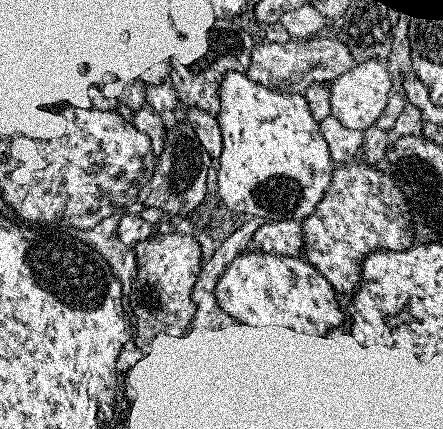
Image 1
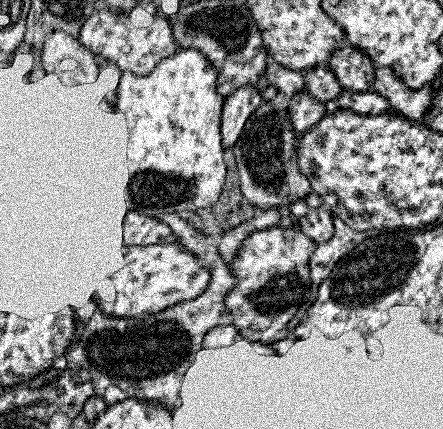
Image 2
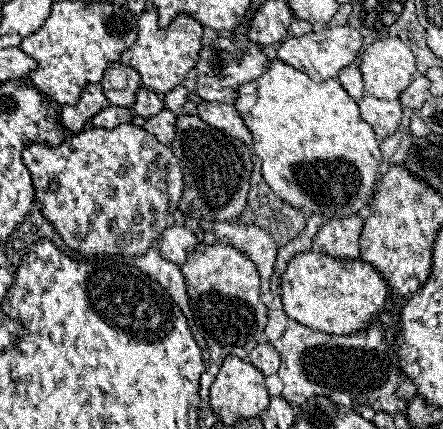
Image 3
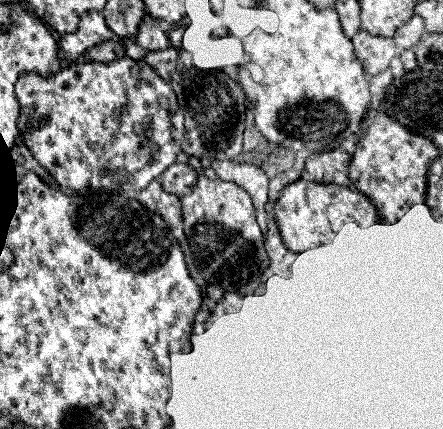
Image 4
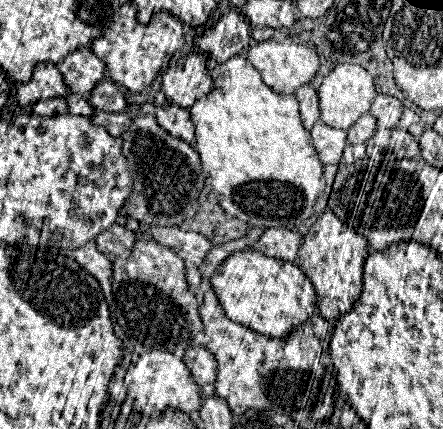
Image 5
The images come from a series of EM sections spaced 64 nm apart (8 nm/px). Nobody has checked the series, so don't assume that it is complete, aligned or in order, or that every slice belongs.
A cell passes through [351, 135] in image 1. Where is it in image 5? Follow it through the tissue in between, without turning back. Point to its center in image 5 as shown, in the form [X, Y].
[331, 144]

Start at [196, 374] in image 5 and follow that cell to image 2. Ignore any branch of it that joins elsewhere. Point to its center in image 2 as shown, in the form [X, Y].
[220, 340]

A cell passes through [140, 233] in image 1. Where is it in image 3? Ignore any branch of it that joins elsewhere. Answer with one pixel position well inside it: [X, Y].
[177, 243]

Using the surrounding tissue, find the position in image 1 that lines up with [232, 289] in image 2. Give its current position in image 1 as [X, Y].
[188, 296]

